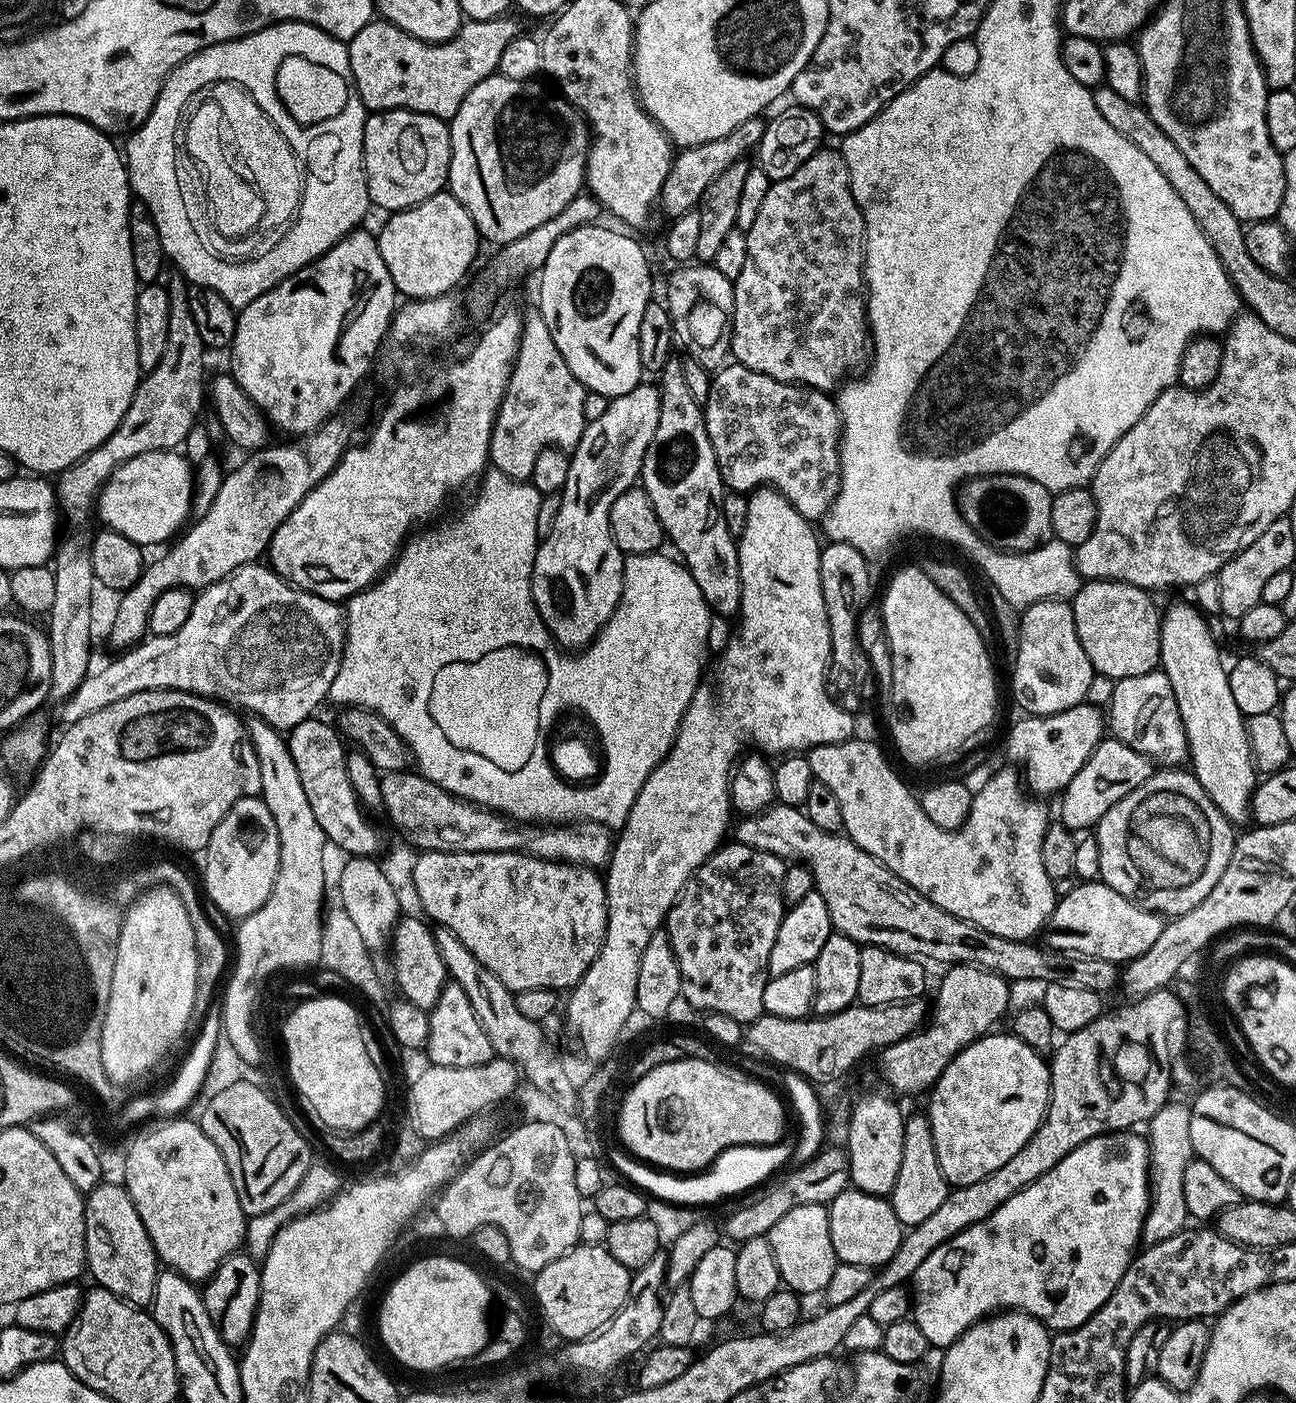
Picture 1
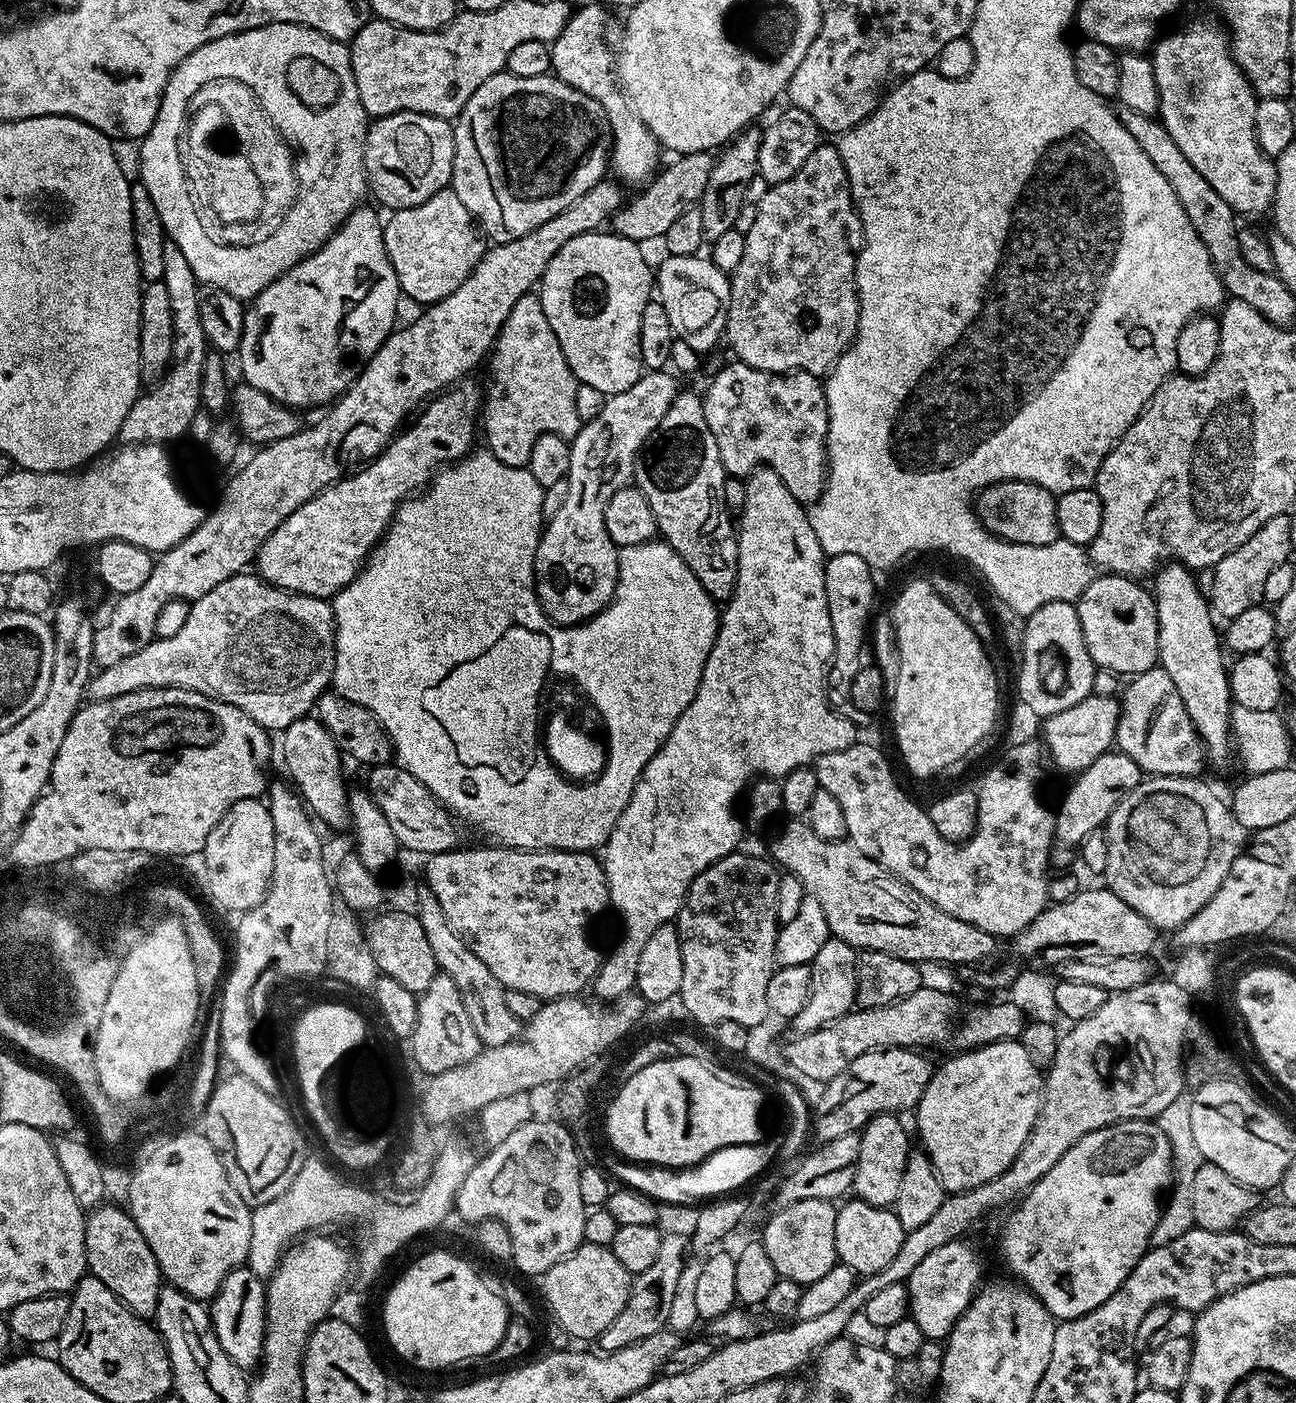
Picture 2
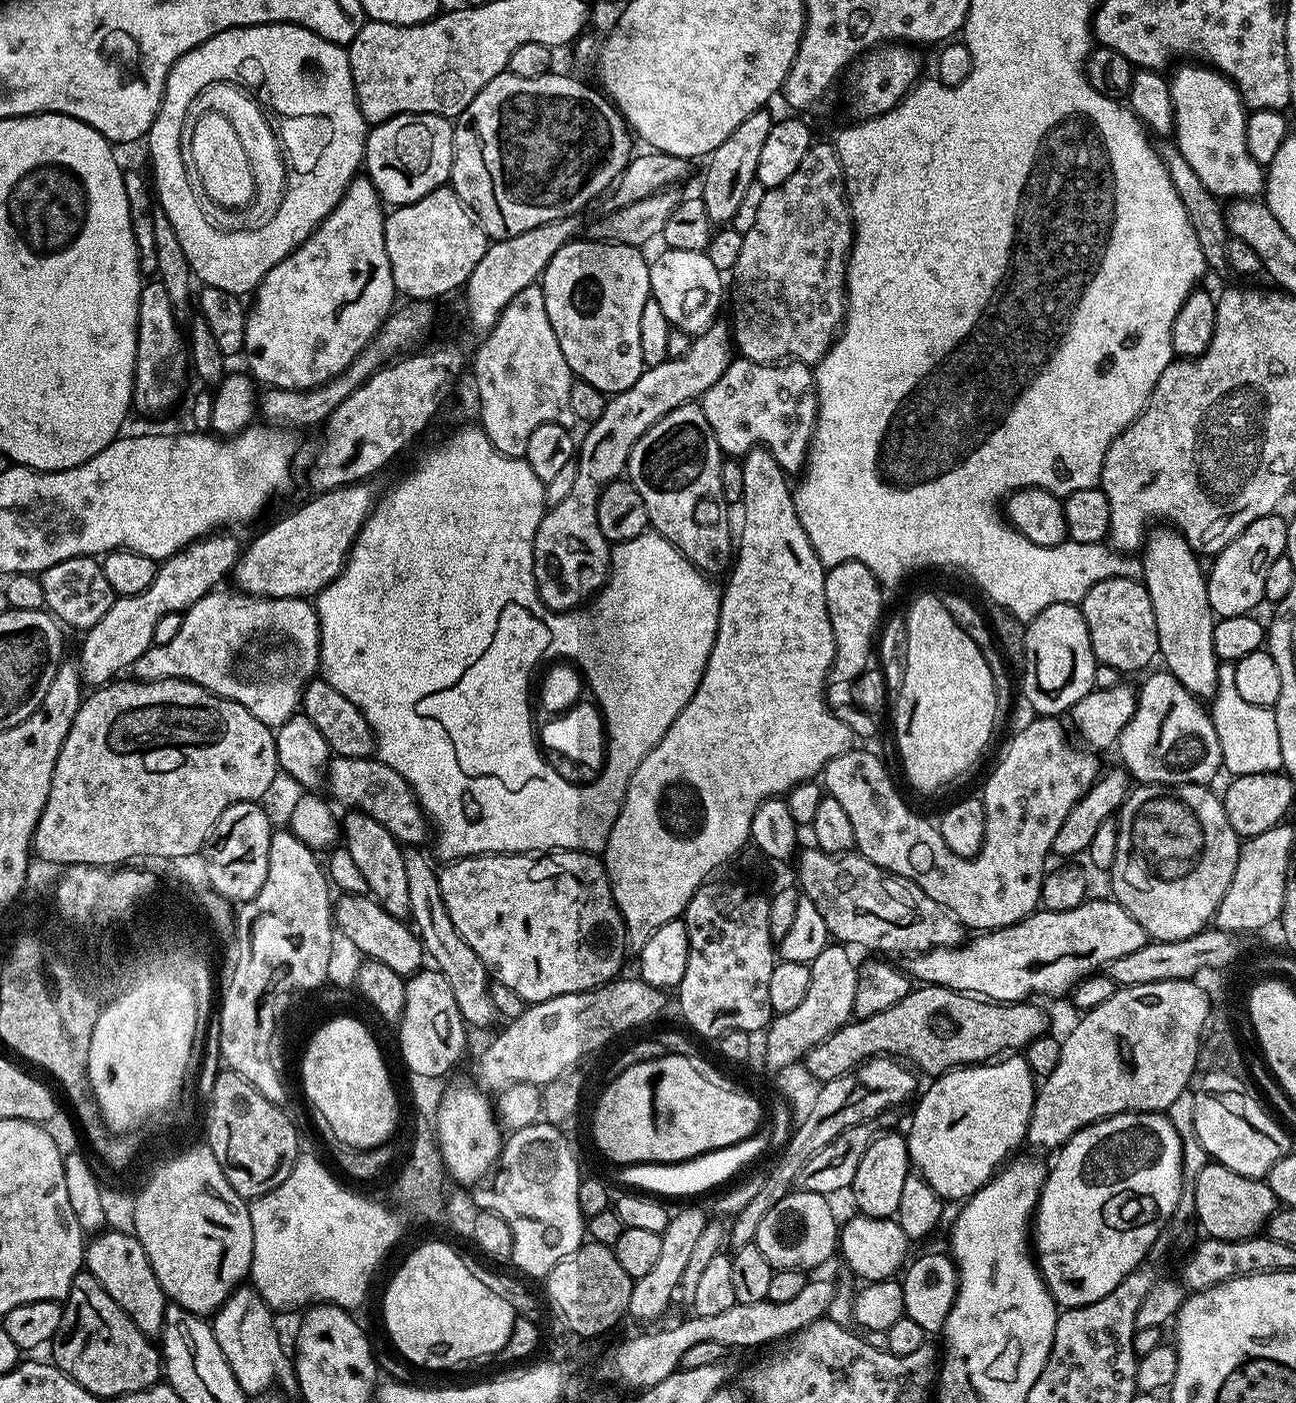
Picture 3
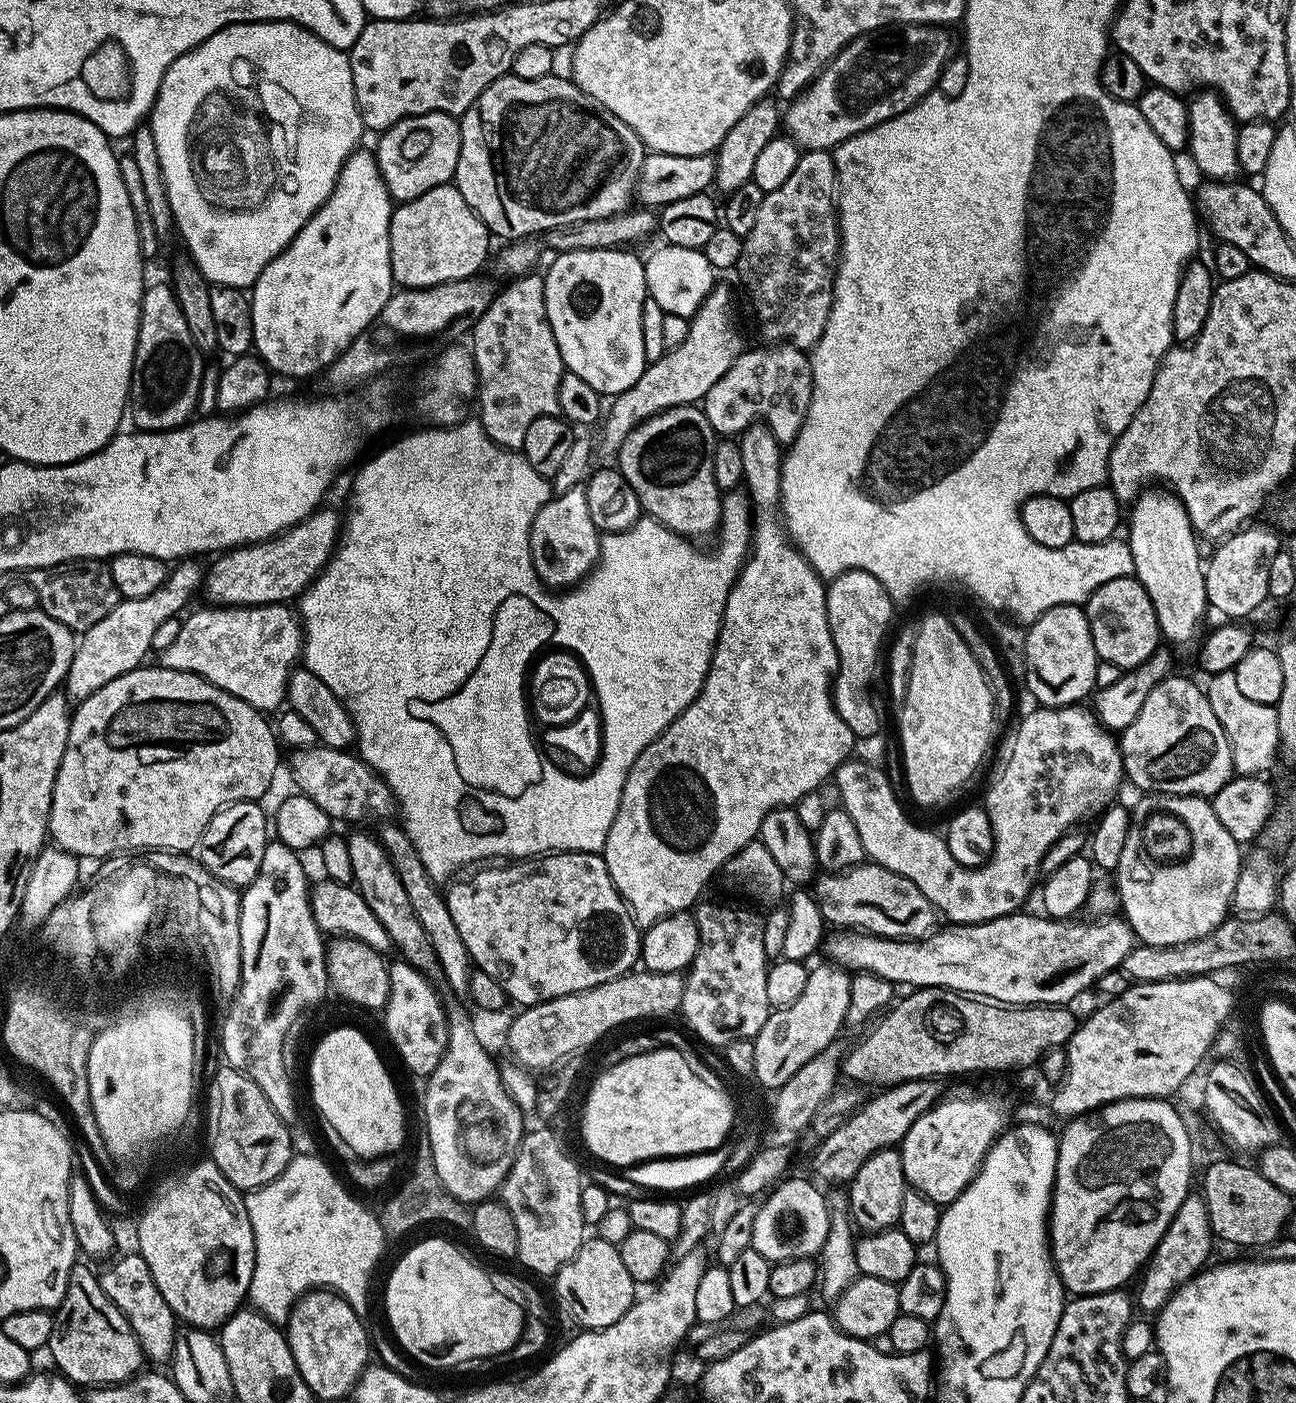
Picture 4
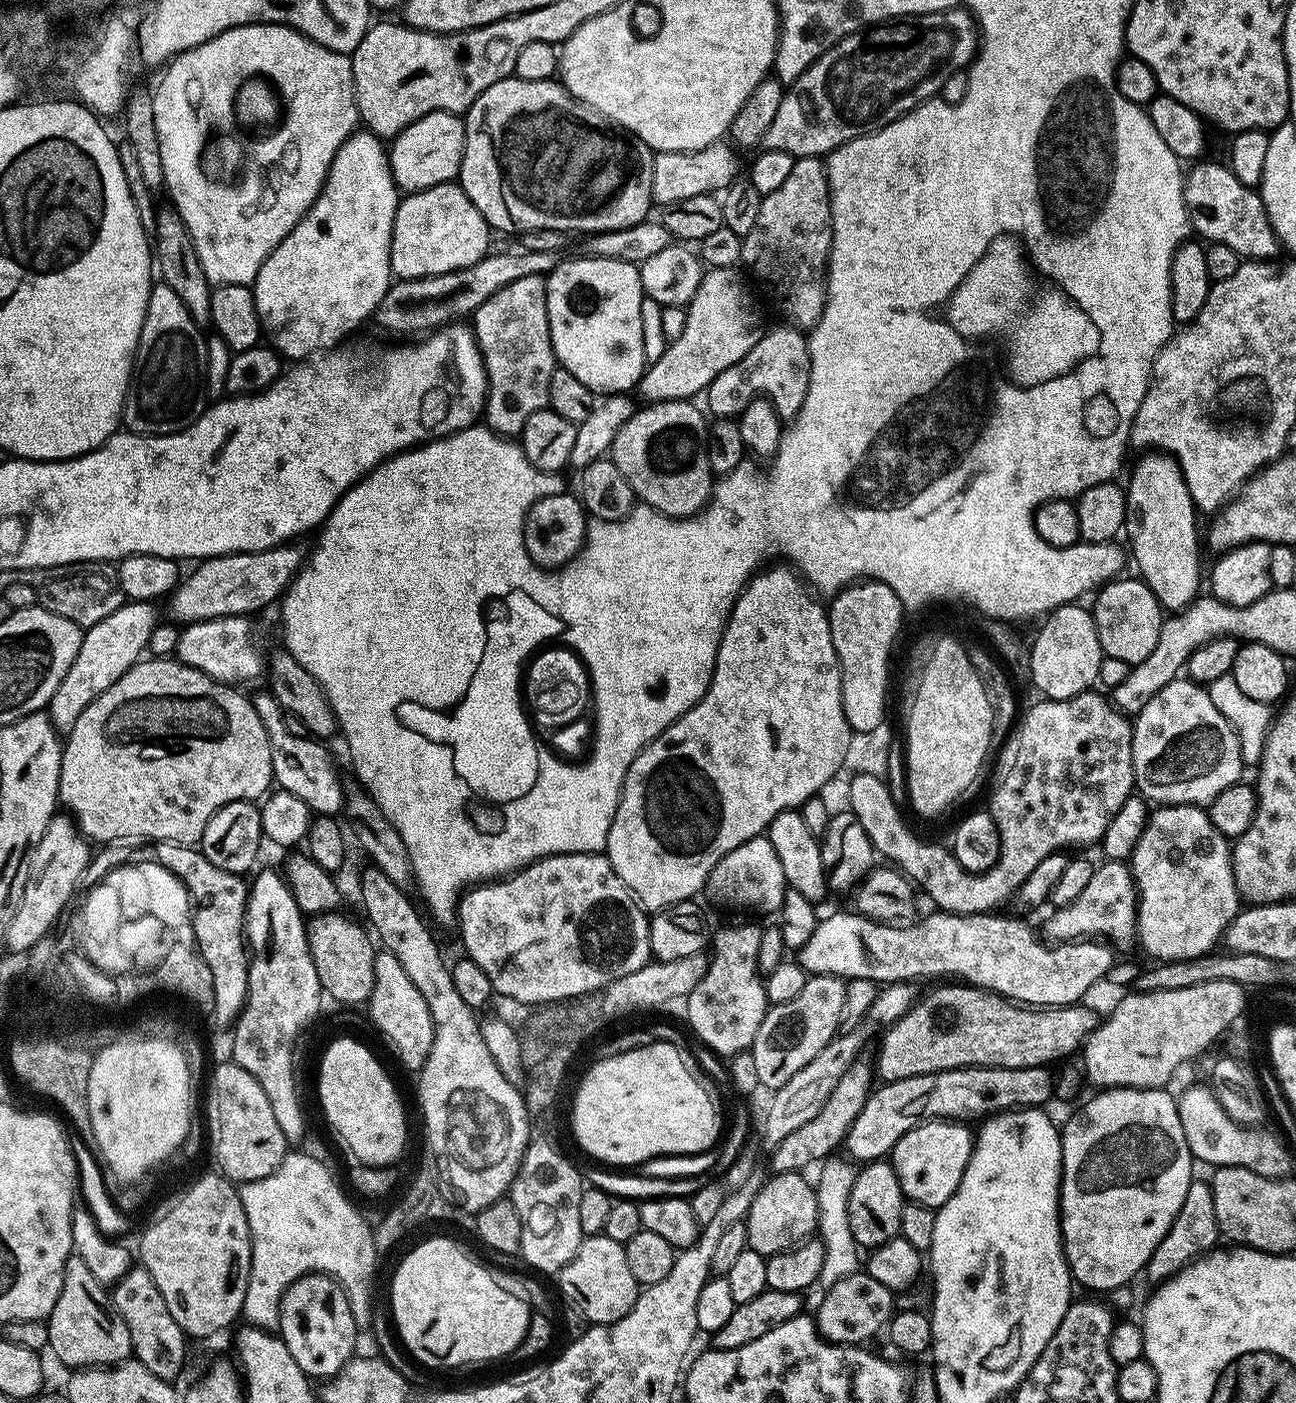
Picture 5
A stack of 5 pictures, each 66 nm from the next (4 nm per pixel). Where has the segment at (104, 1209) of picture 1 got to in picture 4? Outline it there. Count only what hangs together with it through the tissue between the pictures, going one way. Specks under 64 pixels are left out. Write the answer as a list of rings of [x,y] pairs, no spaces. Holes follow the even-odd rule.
[[[121,1254],[117,1255],[108,1266],[105,1272],[99,1273],[100,1285],[102,1290],[106,1290],[106,1298],[110,1298],[110,1302],[114,1302],[118,1310],[122,1310],[126,1322],[130,1322],[130,1330],[134,1330],[145,1357],[151,1363],[152,1360],[156,1363],[153,1365],[167,1365],[172,1359],[178,1321],[170,1306],[166,1306],[166,1298],[162,1298],[158,1285],[154,1282],[154,1274],[150,1274],[150,1266],[146,1266],[140,1255]]]

